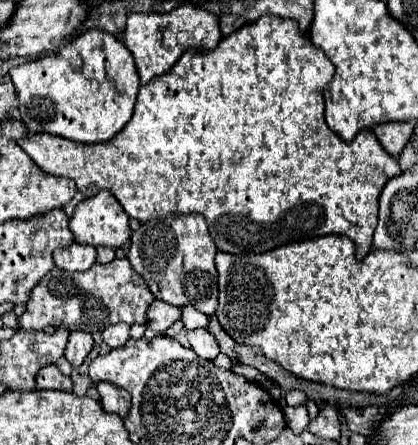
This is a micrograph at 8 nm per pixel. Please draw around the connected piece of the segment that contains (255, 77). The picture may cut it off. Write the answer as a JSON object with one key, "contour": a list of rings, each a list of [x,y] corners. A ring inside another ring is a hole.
{"contour":[[[263,16],[253,24],[245,24],[243,28],[231,32],[227,38],[219,42],[215,50],[201,50],[191,54],[191,48],[183,52],[183,56],[173,64],[173,68],[159,76],[153,78],[149,84],[141,86],[135,112],[131,120],[125,124],[125,128],[111,140],[103,144],[75,144],[73,140],[63,140],[61,136],[51,136],[51,134],[33,134],[29,132],[25,138],[19,140],[19,146],[33,158],[33,162],[47,174],[53,176],[65,176],[73,178],[77,182],[79,192],[83,192],[87,198],[95,196],[99,190],[109,190],[119,204],[125,208],[129,218],[135,218],[139,222],[155,220],[155,218],[167,218],[167,216],[181,216],[189,212],[197,212],[205,216],[211,238],[215,240],[217,248],[227,254],[259,254],[259,252],[269,252],[277,246],[291,244],[291,242],[303,242],[327,234],[343,234],[349,236],[355,242],[355,258],[363,260],[371,246],[373,246],[373,232],[377,226],[377,206],[379,206],[379,194],[387,180],[395,178],[401,174],[399,164],[379,146],[379,140],[373,136],[369,128],[361,130],[355,140],[343,142],[333,130],[327,128],[323,110],[323,90],[333,78],[333,64],[331,60],[323,54],[323,50],[315,48],[307,36],[301,34],[299,26],[291,22],[289,18],[279,18],[279,16]]]}

